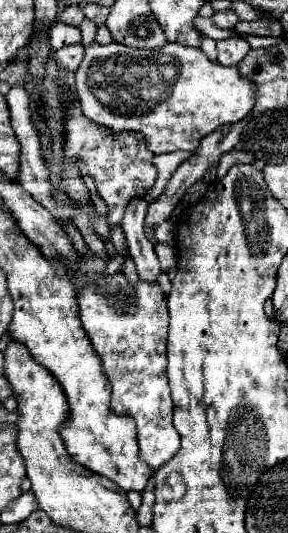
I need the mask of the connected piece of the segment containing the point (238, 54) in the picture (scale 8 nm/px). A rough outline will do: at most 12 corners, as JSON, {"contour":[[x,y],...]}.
{"contour":[[244,38],[218,40],[218,62],[236,66],[250,52]]}

